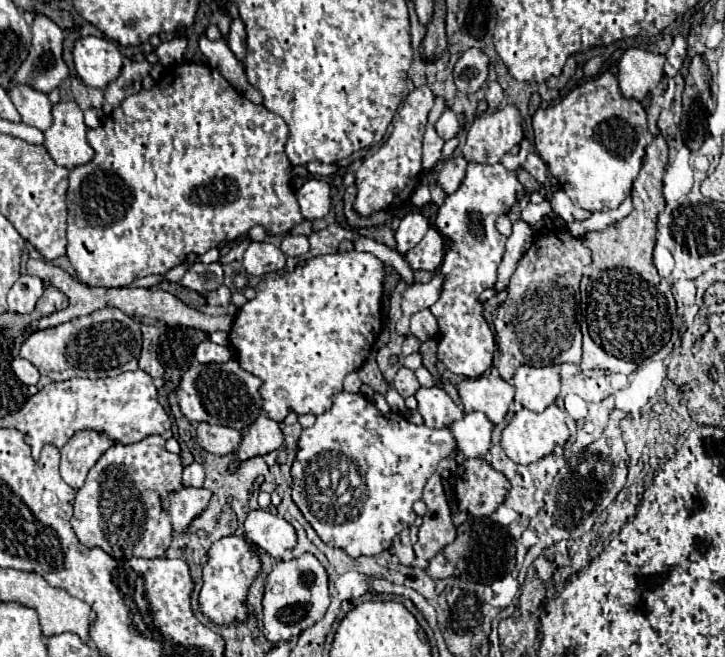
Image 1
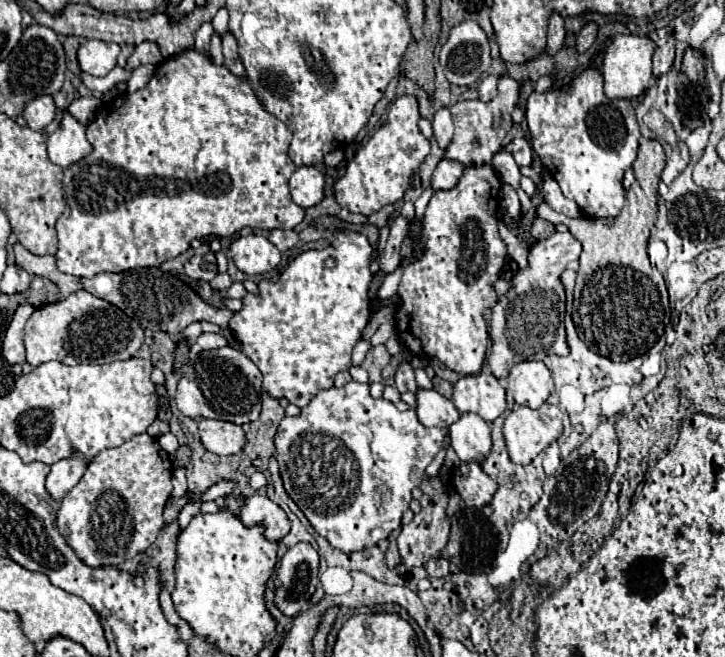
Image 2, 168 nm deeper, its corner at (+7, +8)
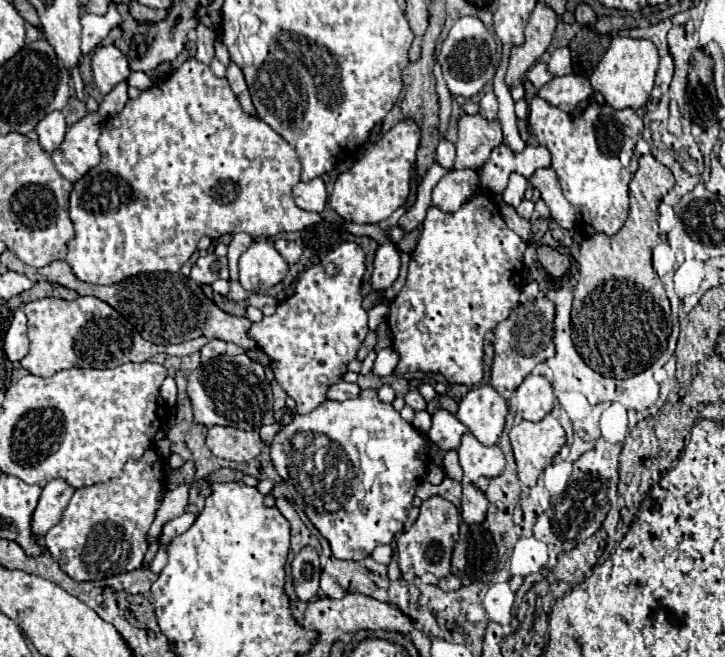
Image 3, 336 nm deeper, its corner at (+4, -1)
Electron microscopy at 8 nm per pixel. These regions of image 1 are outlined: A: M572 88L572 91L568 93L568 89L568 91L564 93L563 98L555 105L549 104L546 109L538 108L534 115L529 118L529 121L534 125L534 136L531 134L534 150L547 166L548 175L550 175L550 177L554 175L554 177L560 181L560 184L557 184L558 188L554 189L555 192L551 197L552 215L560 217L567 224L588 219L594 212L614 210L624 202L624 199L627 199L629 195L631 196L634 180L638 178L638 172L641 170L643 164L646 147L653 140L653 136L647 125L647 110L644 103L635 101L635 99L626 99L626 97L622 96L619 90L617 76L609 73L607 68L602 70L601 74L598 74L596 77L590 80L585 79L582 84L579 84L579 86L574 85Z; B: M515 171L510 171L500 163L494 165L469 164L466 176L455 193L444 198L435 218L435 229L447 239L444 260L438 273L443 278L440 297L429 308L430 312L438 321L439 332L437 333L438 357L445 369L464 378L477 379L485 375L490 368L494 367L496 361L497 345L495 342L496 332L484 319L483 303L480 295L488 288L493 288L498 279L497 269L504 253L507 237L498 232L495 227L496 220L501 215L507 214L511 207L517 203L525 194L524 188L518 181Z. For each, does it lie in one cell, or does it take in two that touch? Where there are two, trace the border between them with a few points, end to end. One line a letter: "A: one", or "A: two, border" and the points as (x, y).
A: two, border (558, 187), (577, 206), (585, 208), (591, 213)
B: one

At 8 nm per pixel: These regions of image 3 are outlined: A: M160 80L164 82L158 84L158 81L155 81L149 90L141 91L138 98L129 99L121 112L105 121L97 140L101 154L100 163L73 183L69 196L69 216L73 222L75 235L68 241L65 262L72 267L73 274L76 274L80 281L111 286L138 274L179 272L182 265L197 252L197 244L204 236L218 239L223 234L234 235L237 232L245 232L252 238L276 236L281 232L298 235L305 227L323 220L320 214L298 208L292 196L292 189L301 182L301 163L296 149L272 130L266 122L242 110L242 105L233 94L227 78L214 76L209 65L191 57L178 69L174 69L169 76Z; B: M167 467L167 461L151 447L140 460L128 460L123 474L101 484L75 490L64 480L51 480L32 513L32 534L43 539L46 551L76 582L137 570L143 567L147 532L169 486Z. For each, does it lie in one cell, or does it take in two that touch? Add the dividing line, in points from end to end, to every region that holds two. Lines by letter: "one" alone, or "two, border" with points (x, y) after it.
A: one
B: two, border (75, 490), (59, 520), (42, 538)

